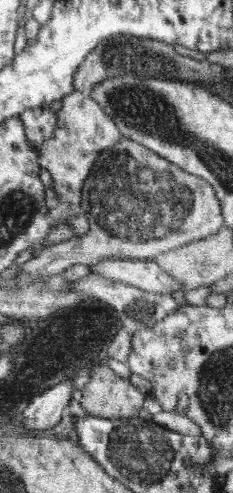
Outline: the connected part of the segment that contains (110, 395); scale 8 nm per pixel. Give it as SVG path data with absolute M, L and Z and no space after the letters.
M98 364L91 368L91 378L78 397L93 417L132 418L144 407L146 395L136 381L118 377L107 364Z

